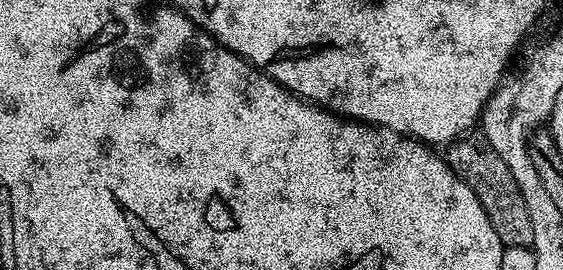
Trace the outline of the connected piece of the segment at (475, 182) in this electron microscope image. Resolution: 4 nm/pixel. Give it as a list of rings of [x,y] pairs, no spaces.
[[[461,138],[446,148],[446,159],[459,179],[465,180],[474,190],[478,202],[482,202],[482,210],[486,210],[486,220],[494,226],[497,236],[505,248],[531,248],[534,242],[534,225],[530,223],[530,214],[526,211],[526,202],[522,202],[522,190],[518,190],[518,182],[514,182],[506,162],[494,154],[487,143],[479,139]]]

